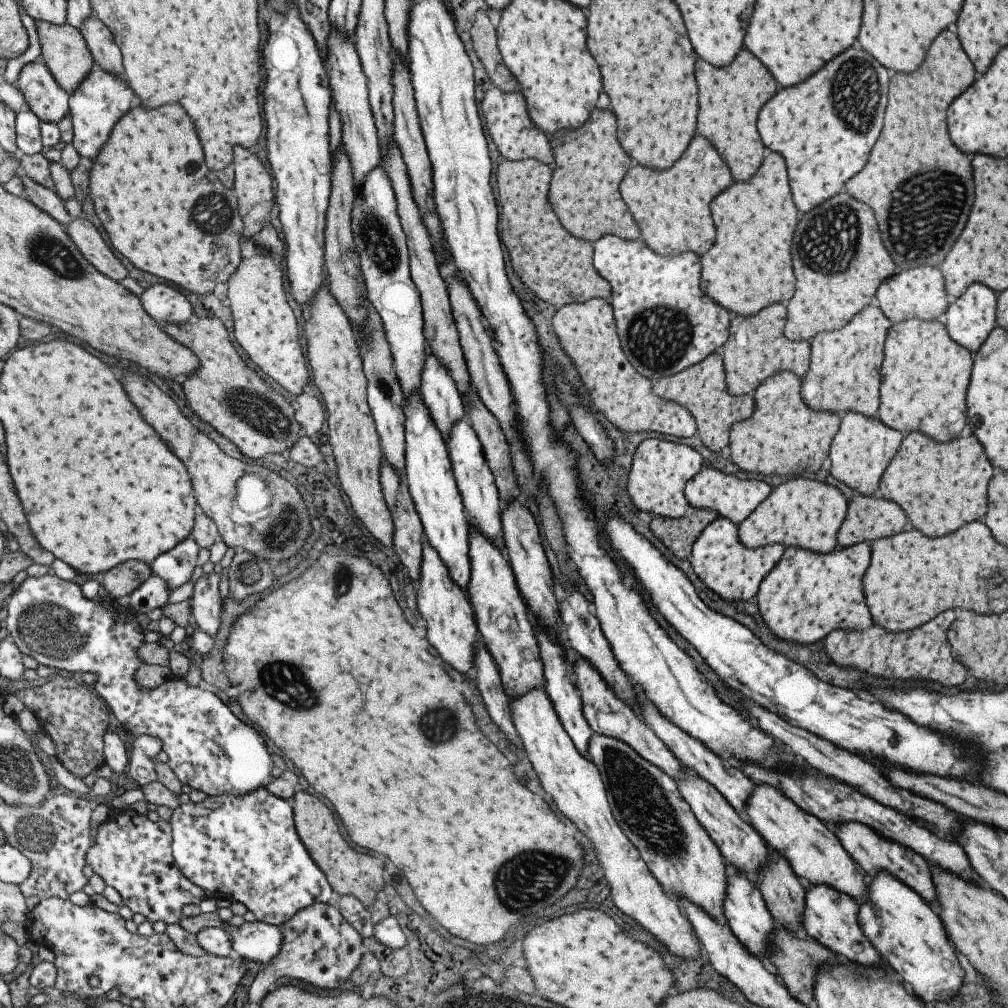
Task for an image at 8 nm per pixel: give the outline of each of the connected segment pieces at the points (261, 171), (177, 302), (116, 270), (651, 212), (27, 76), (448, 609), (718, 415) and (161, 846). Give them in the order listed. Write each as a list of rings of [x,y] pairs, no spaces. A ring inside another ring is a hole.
[[[233,146],[233,193],[242,220],[242,237],[249,238],[265,224],[263,220],[273,205],[271,178],[259,159],[242,146]]]
[[[156,283],[148,287],[139,300],[155,322],[181,324],[194,319],[187,298],[167,284]]]
[[[83,218],[72,219],[67,225],[66,233],[95,270],[103,276],[119,282],[125,278],[127,270],[113,255],[113,252],[105,245],[101,235],[92,223]]]
[[[695,136],[669,170],[647,170],[643,166],[629,168],[619,184],[619,192],[631,218],[641,230],[641,241],[655,254],[669,257],[693,252],[701,256],[713,246],[715,238],[709,200],[713,200],[729,184],[731,176],[727,166],[705,138]]]
[[[41,60],[24,64],[15,84],[25,107],[31,109],[40,122],[56,124],[68,113],[69,94],[55,82]]]
[[[422,540],[422,559],[419,578],[415,584],[417,590],[417,608],[427,622],[427,642],[437,650],[443,662],[455,668],[465,679],[465,672],[474,665],[474,644],[478,642],[478,632],[474,621],[472,605],[464,593],[449,576],[447,567],[439,555]]]
[[[716,354],[706,356],[705,360],[681,372],[660,378],[653,383],[652,391],[656,397],[685,408],[693,417],[696,433],[700,436],[703,446],[714,453],[719,453],[721,448],[728,445],[730,426],[749,418],[753,412],[751,396],[731,396],[727,392],[722,358]]]
[[[128,808],[110,813],[96,830],[94,844],[87,849],[84,862],[107,886],[119,893],[122,903],[133,914],[141,914],[150,923],[159,920],[165,925],[178,924],[184,906],[207,897],[207,893],[197,889],[195,883],[189,882],[175,866],[170,847],[172,830],[168,822],[149,821]]]

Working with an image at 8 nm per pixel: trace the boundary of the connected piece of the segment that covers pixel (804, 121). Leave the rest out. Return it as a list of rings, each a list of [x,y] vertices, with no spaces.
[[[849,48],[799,86],[777,92],[756,118],[763,146],[781,154],[787,166],[793,204],[807,212],[834,197],[867,162],[887,104],[889,72],[867,52]]]

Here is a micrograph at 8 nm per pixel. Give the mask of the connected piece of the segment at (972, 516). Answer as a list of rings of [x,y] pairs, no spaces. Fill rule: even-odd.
[[[911,432],[903,438],[895,458],[883,471],[878,488],[883,499],[901,506],[915,530],[937,538],[985,516],[985,488],[993,476],[991,470],[991,464],[973,436],[937,444],[923,434]]]

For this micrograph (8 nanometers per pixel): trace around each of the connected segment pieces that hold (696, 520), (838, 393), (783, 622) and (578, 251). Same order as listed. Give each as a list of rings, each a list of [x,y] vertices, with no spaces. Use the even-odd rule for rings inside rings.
[[[690,509],[678,519],[653,516],[649,530],[671,554],[683,560],[690,555],[692,542],[699,533],[717,517],[718,514],[709,509]]]
[[[867,305],[859,314],[855,314],[841,330],[817,334],[811,344],[809,370],[805,378],[801,378],[801,400],[811,410],[827,410],[827,412],[859,412],[863,416],[875,416],[879,404],[879,366],[881,366],[881,350],[887,328],[891,322],[881,314],[879,308]]]
[[[865,542],[831,554],[811,554],[787,548],[767,578],[759,583],[755,598],[761,620],[781,640],[811,644],[831,630],[867,630],[873,622],[861,594],[861,576],[869,566]]]
[[[534,158],[523,159],[520,161],[503,161],[497,167],[497,173],[495,174],[495,184],[497,184],[497,201],[496,204],[499,206],[499,212],[501,215],[498,220],[498,237],[503,246],[507,249],[509,255],[509,262],[513,266],[513,272],[515,276],[543,302],[551,304],[557,310],[563,305],[568,305],[569,303],[582,303],[591,299],[605,299],[607,300],[610,295],[609,283],[593,268],[592,265],[592,244],[590,242],[575,238],[571,236],[564,228],[561,226],[559,219],[553,214],[551,210],[551,205],[548,201],[548,184],[552,175],[552,166],[548,167],[545,163],[539,162]]]

